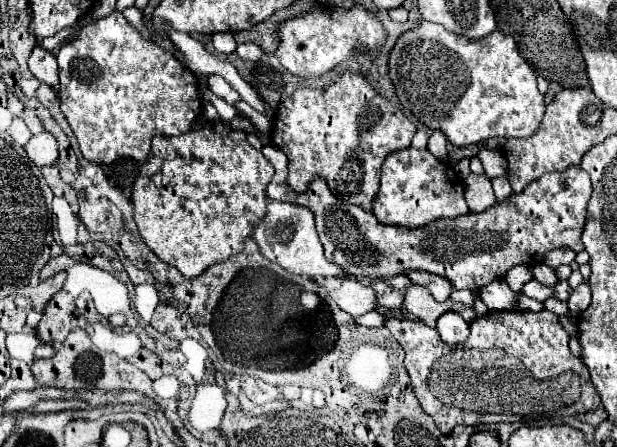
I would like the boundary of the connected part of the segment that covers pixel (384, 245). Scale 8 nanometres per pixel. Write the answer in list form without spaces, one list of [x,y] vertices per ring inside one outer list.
[[[265,146],[261,152],[275,170],[265,190],[267,198],[309,208],[315,214],[327,260],[341,264],[351,276],[377,280],[381,276],[403,274],[405,270],[425,270],[447,278],[455,290],[479,290],[503,278],[517,264],[541,264],[543,256],[553,248],[585,250],[581,234],[593,188],[589,174],[581,166],[569,166],[565,172],[547,172],[523,192],[513,192],[485,212],[435,220],[421,228],[403,228],[381,224],[371,210],[337,200],[323,180],[313,180],[305,194],[293,192],[285,184],[287,156],[273,146]]]

